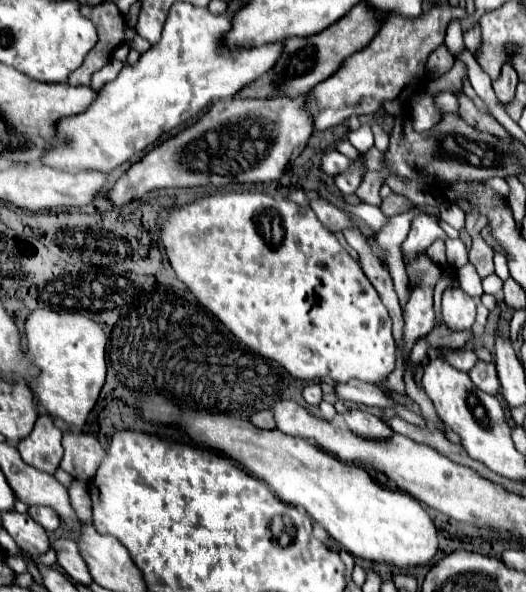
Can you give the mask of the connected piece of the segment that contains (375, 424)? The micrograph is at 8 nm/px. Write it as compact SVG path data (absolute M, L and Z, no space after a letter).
M349 409L347 413L343 413L343 419L353 433L363 435L367 439L389 439L393 435L393 431L379 417L367 411Z

